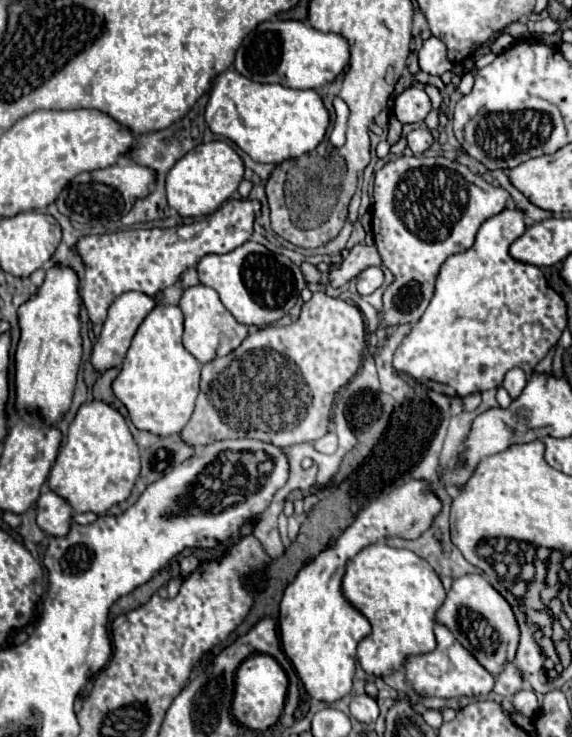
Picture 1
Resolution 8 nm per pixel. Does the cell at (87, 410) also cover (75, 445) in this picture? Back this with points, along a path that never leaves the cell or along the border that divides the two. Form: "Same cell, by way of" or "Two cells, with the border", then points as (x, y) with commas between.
Same cell, by way of (72, 441)

